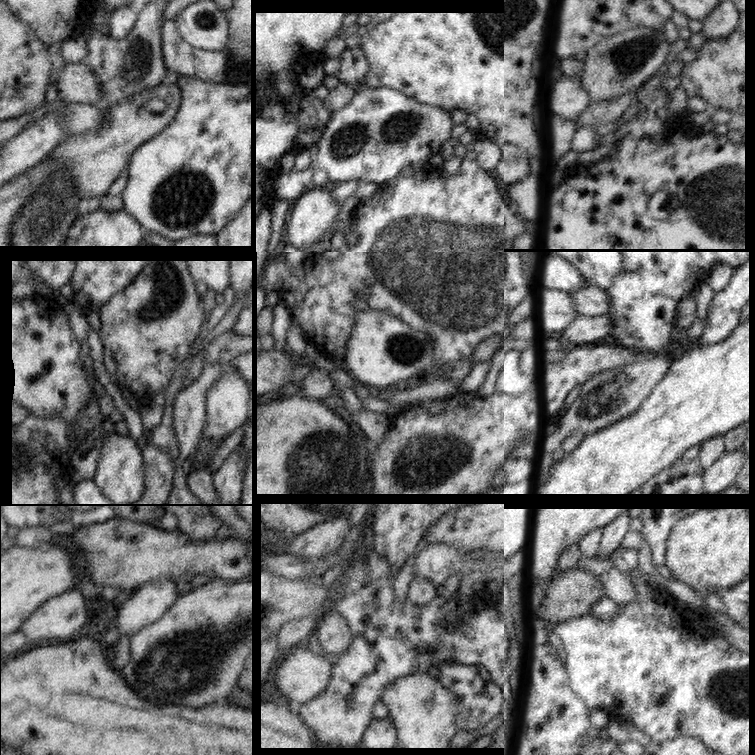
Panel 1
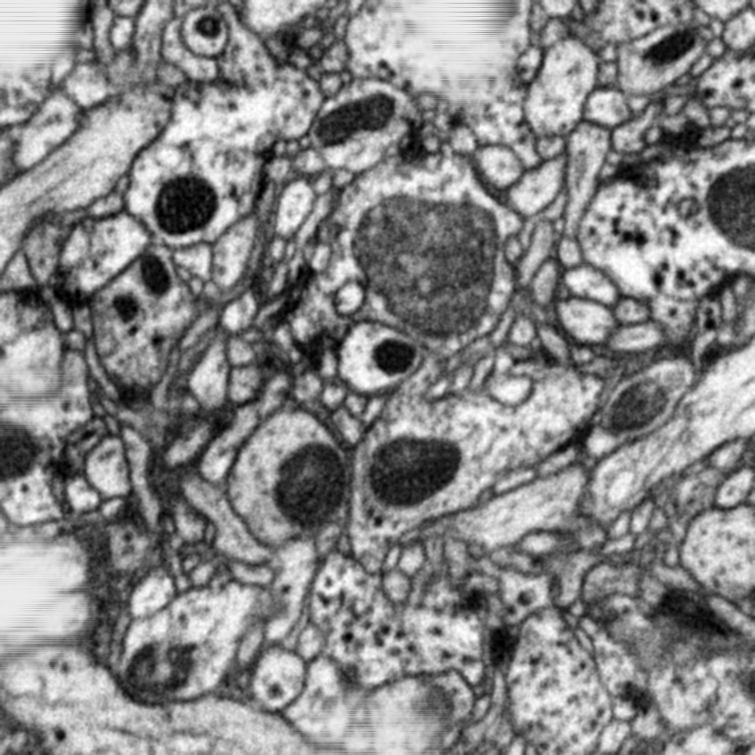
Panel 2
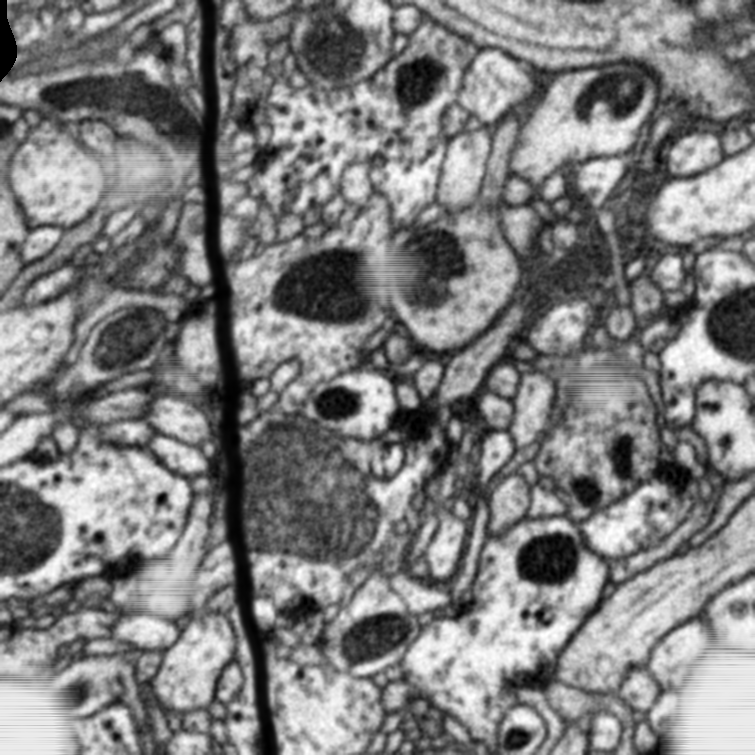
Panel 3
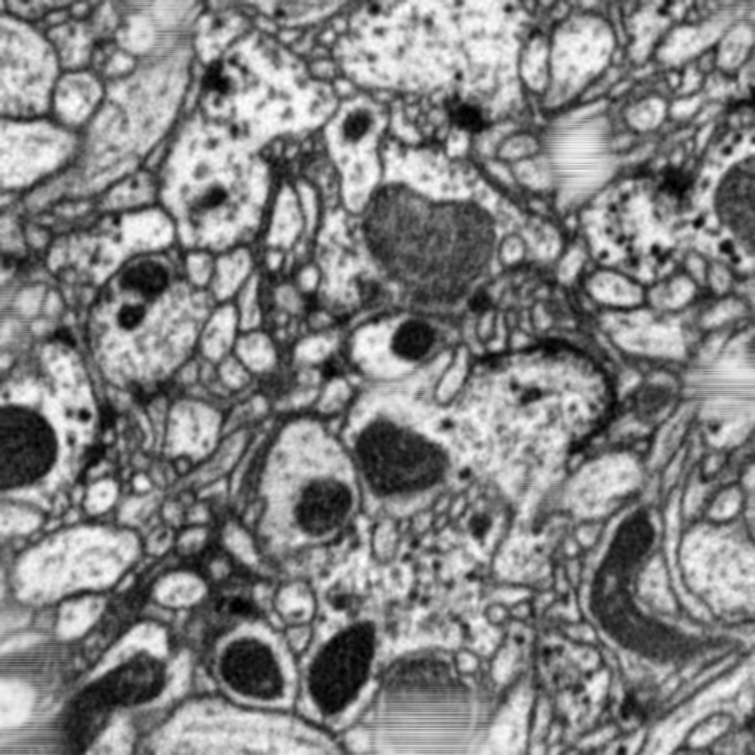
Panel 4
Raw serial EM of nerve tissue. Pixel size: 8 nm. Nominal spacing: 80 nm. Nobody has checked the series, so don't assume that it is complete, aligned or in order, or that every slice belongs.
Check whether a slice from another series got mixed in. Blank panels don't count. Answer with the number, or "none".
none

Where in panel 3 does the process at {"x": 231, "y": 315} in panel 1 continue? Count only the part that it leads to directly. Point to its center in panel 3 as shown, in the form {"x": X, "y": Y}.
{"x": 509, "y": 501}

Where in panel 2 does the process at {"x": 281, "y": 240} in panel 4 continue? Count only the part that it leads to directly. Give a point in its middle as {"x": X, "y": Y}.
{"x": 292, "y": 207}

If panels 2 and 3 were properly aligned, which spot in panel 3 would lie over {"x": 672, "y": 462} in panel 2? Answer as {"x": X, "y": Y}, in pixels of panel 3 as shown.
{"x": 100, "y": 278}

